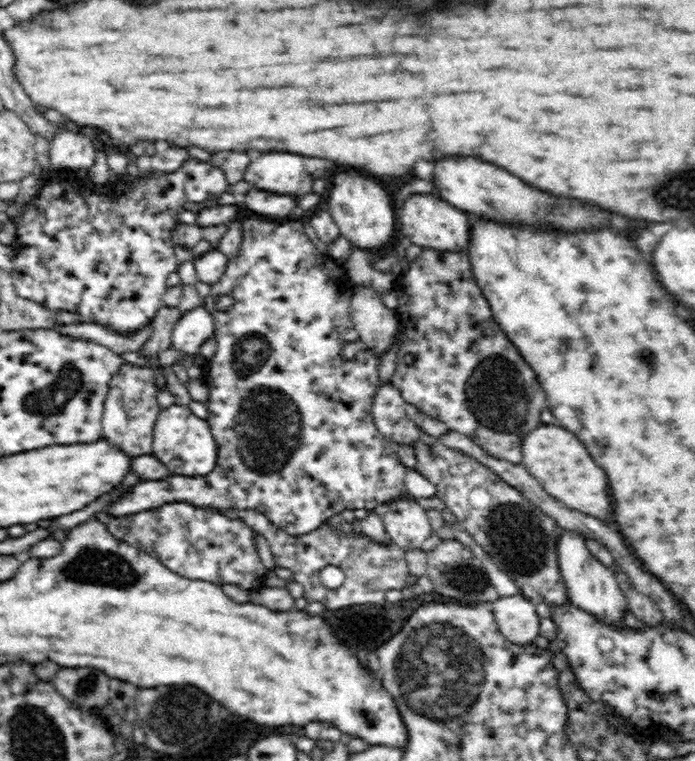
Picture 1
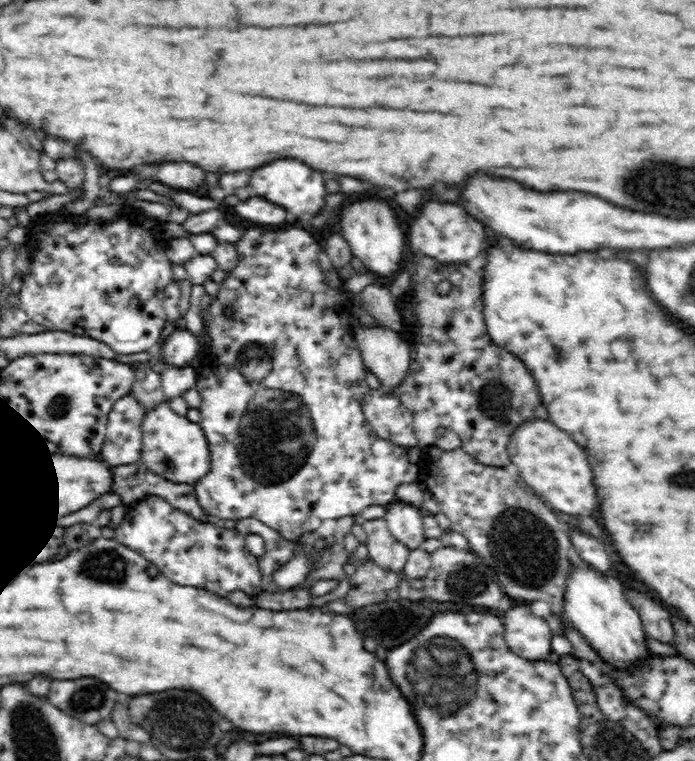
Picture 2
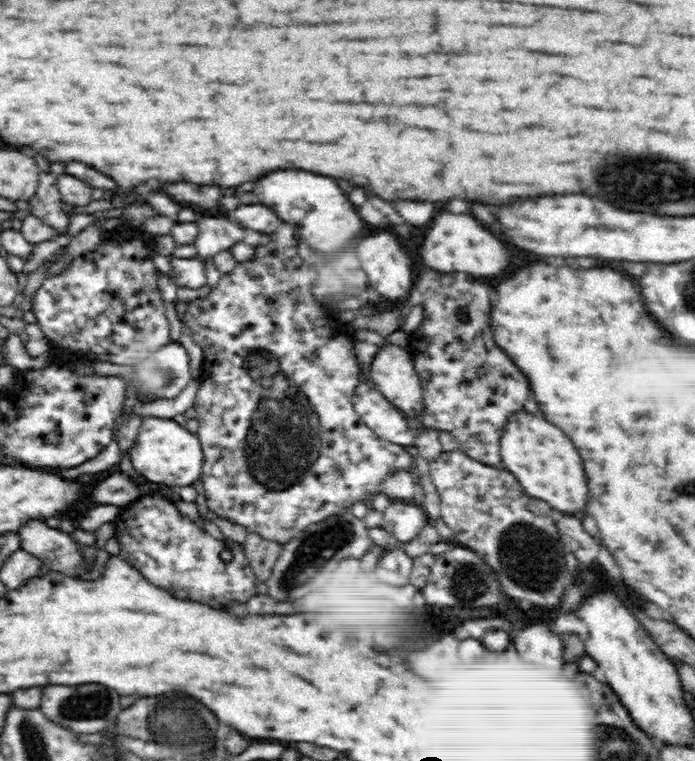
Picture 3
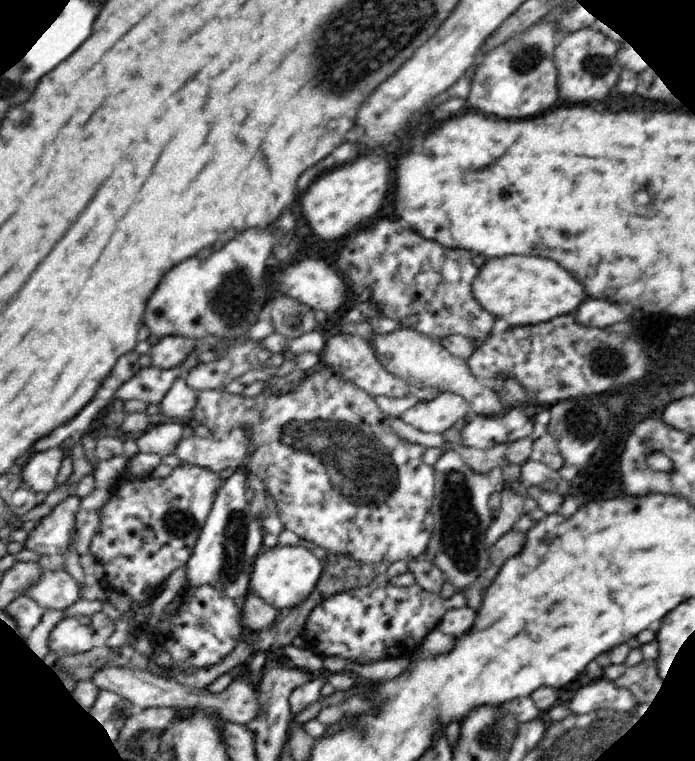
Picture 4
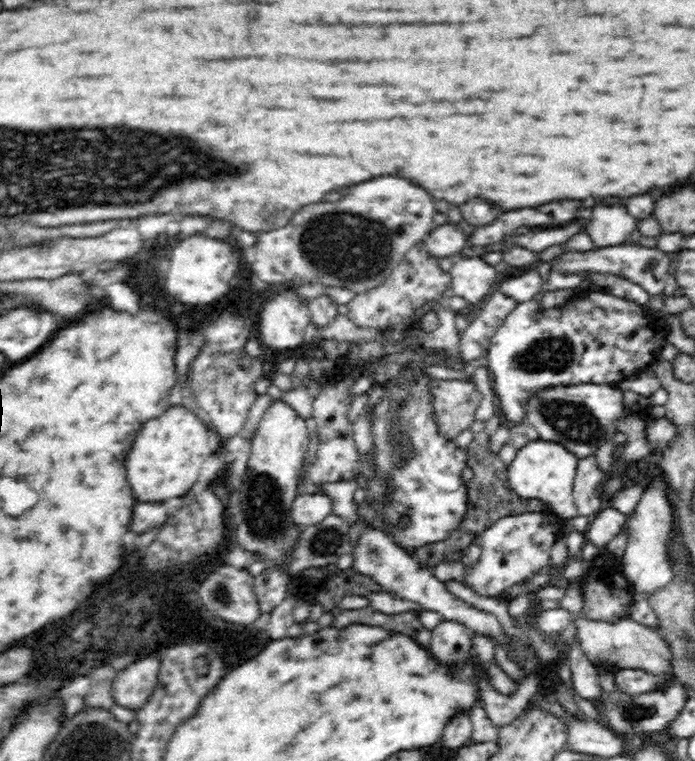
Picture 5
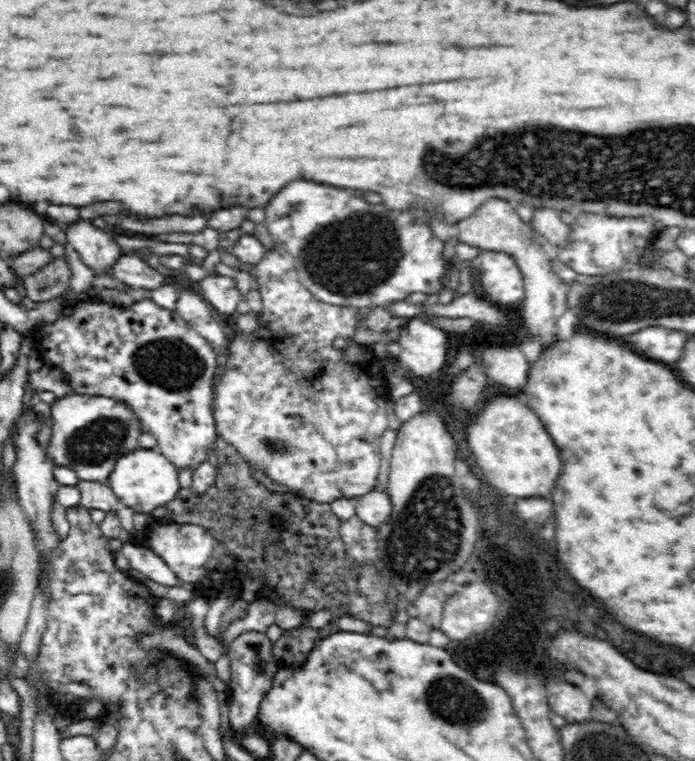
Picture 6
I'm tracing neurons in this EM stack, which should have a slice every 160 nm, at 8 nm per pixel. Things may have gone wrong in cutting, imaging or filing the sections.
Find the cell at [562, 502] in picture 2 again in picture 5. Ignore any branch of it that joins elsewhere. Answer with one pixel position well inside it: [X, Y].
[165, 460]

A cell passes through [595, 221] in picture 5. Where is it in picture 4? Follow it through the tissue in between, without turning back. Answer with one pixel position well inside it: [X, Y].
[40, 473]

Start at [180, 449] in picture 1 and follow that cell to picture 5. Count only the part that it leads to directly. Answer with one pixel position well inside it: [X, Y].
[545, 471]

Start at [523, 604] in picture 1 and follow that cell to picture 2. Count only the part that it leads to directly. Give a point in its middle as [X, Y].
[532, 638]

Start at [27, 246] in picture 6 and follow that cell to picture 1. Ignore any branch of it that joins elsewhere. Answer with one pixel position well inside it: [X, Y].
[7, 146]

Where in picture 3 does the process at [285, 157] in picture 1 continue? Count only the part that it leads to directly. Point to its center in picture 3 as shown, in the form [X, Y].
[321, 214]

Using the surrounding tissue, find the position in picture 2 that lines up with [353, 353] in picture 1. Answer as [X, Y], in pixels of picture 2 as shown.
[353, 353]

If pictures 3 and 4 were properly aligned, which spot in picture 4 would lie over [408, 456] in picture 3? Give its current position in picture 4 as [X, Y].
[444, 384]

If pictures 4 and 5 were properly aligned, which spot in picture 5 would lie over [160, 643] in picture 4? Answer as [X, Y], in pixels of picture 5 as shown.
[668, 410]

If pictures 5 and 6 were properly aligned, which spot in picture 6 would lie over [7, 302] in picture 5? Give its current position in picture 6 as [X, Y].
[687, 302]

